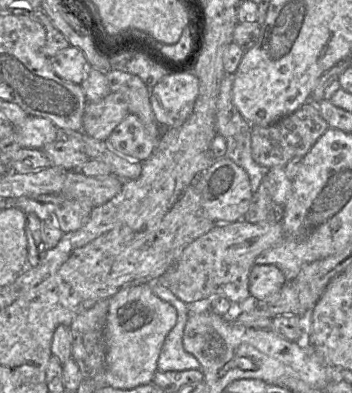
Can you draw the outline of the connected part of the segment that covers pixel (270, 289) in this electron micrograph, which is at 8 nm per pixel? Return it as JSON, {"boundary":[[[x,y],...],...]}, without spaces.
{"boundary":[[[255,264],[249,274],[249,292],[255,302],[275,296],[286,283],[284,273],[275,265]]]}

